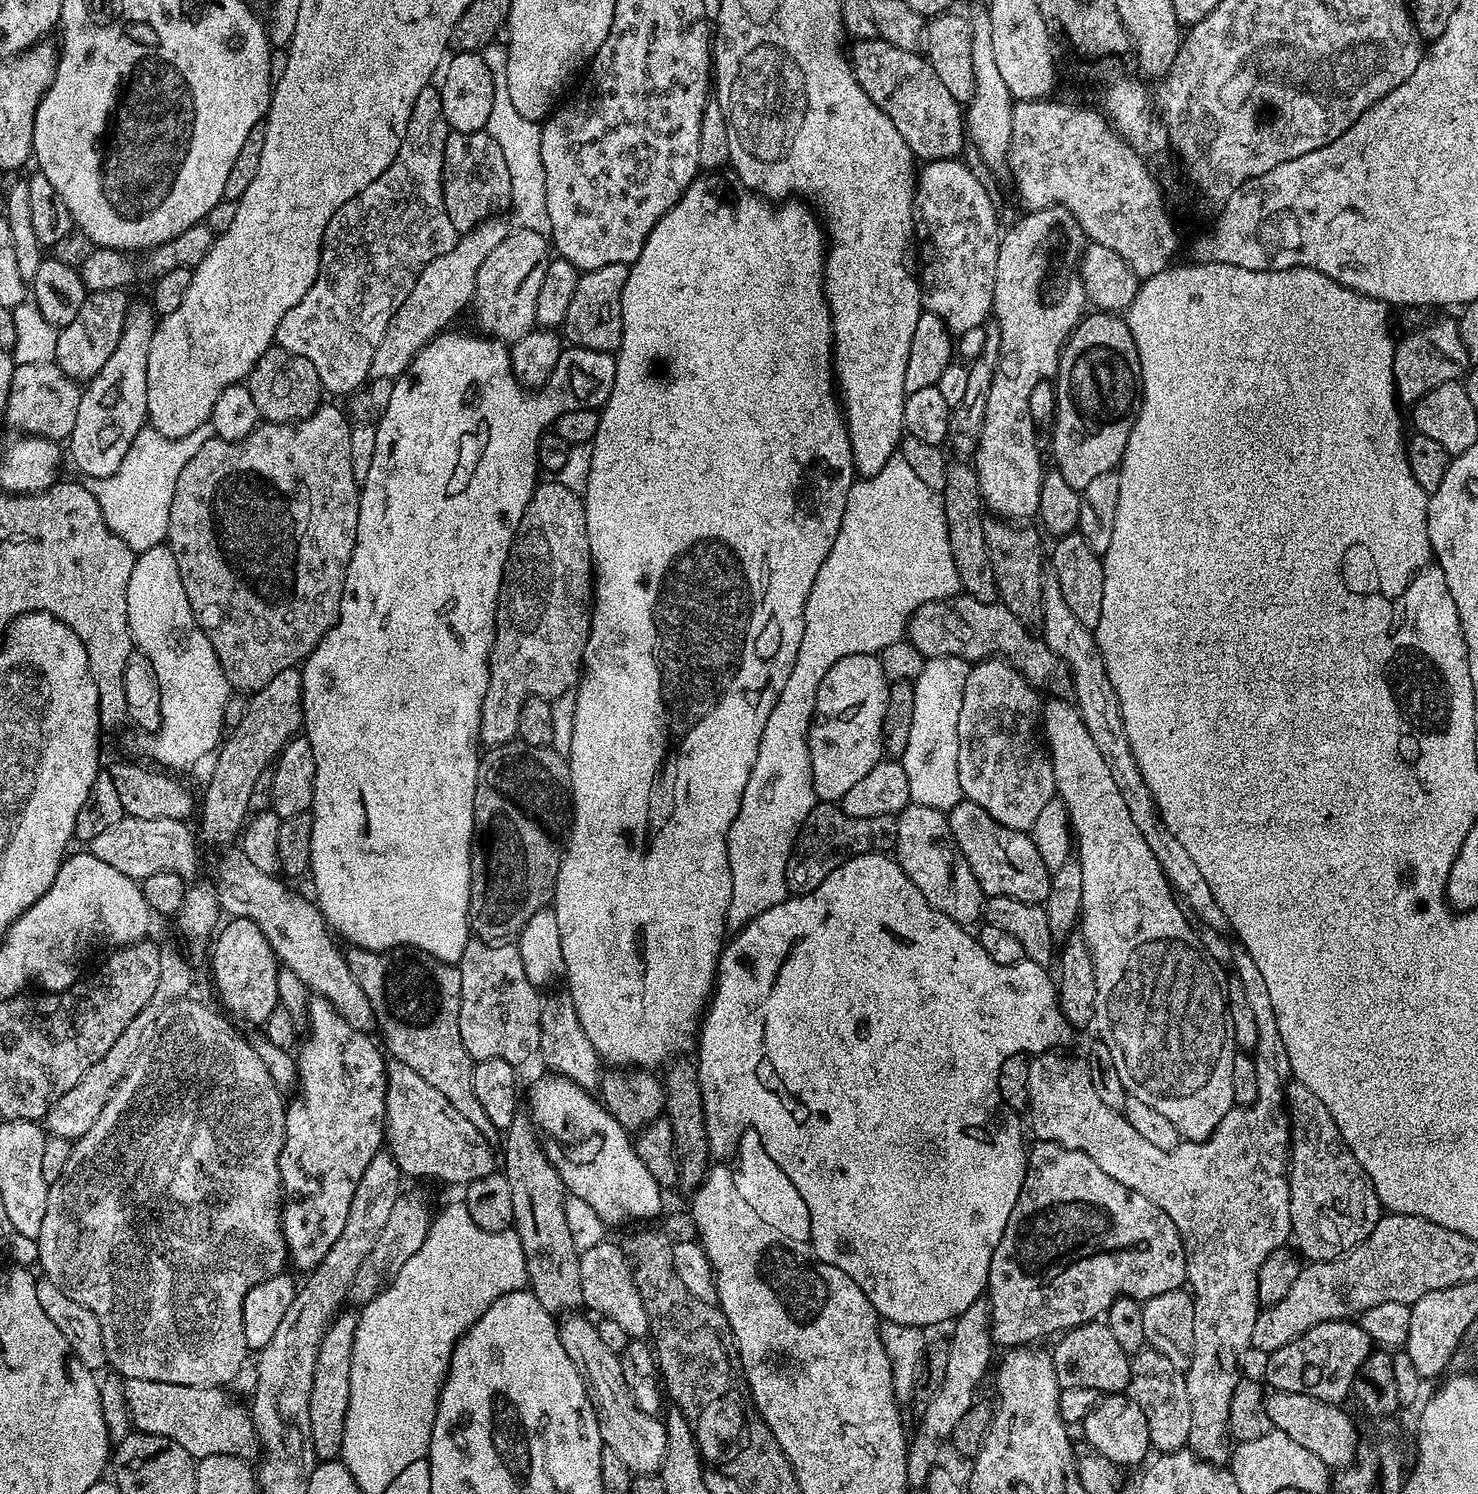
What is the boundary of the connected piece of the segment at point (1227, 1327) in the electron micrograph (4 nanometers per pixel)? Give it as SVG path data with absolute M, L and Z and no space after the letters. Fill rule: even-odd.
M1243 946L1233 947L1231 967L1236 968L1235 979L1240 980L1246 990L1246 1002L1250 1002L1254 1023L1258 1026L1256 1047L1250 1053L1254 1074L1258 1078L1258 1096L1253 1104L1233 1106L1205 1140L1184 1140L1168 1152L1158 1150L1158 1146L1146 1142L1146 1138L1142 1138L1142 1134L1130 1126L1123 1114L1106 1106L1098 1098L1091 1082L1087 1059L1063 1056L1060 1050L1041 1052L1029 1059L1026 1107L1036 1140L1049 1140L1094 1158L1094 1162L1098 1162L1098 1166L1102 1166L1110 1178L1154 1202L1154 1206L1161 1208L1170 1222L1174 1222L1184 1247L1188 1271L1186 1284L1196 1302L1194 1358L1184 1372L1190 1407L1190 1433L1186 1446L1194 1455L1216 1467L1227 1465L1231 1459L1232 1439L1228 1430L1230 1401L1242 1378L1240 1363L1252 1348L1254 1322L1258 1315L1259 1268L1272 1251L1285 1247L1292 1235L1288 1185L1292 1130L1286 1107L1286 1085L1292 1076L1290 1058L1286 1054L1286 1045L1282 1043L1282 1034L1278 1034L1278 1018L1274 1018L1269 990L1254 958L1250 958Z

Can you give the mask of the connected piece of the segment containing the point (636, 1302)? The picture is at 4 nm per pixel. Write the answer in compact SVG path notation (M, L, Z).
M605 1240L598 1246L592 1246L590 1250L580 1253L579 1274L583 1307L587 1311L596 1312L595 1315L601 1319L617 1322L629 1339L643 1339L649 1335L649 1316L642 1305L641 1295L634 1286L632 1269L617 1243L612 1244L610 1240Z

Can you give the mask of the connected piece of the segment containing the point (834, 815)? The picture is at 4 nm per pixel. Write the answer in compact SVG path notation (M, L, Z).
M817 802L808 811L800 833L792 846L792 853L786 862L786 886L793 896L810 894L842 862L852 856L867 852L878 852L888 847L896 838L896 816L875 816L874 818L854 818L841 812L832 802Z

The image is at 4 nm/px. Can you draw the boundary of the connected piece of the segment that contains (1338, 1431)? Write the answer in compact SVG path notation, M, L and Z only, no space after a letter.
M1273 1391L1266 1403L1273 1429L1286 1434L1286 1438L1294 1438L1294 1442L1310 1450L1310 1454L1318 1454L1329 1469L1343 1470L1355 1461L1358 1451L1356 1424L1343 1412L1340 1404L1327 1404L1318 1398L1310 1398L1310 1394L1278 1391Z

